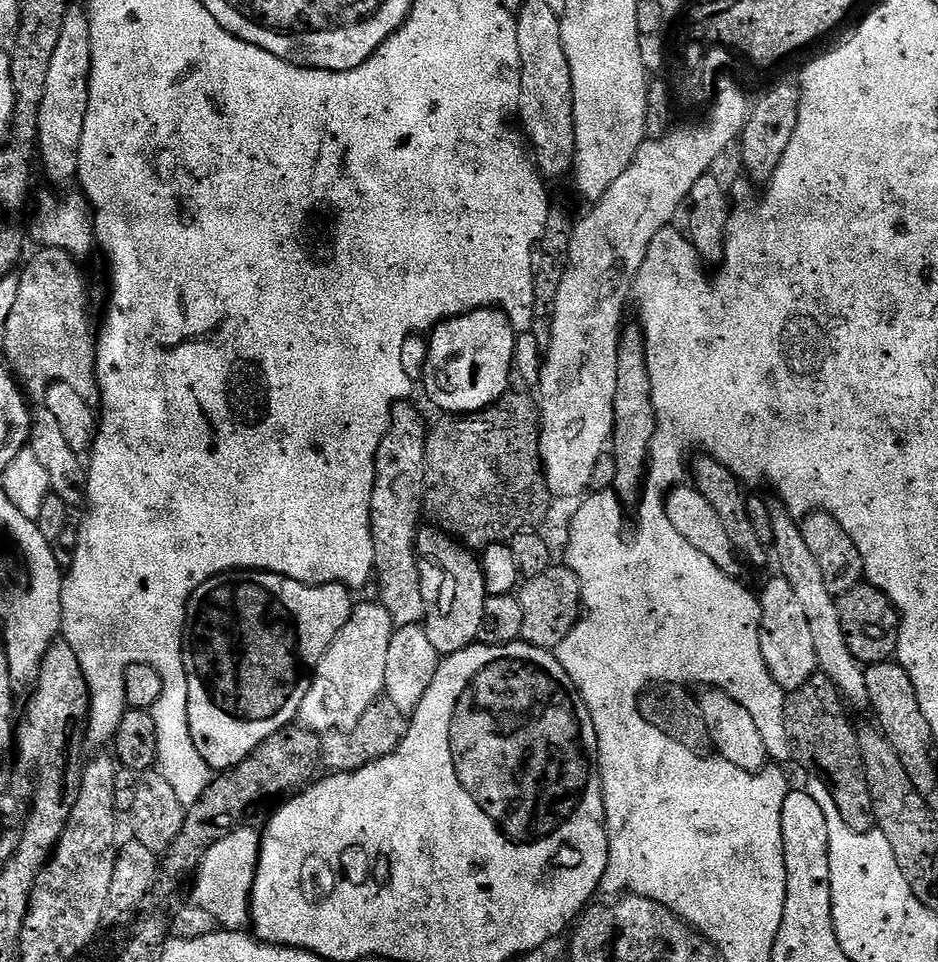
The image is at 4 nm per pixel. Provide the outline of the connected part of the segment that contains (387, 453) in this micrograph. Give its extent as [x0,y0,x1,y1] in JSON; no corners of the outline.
[371,402,429,628]

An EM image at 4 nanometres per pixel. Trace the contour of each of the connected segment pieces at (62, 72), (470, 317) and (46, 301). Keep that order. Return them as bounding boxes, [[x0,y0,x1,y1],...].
[[38,3,92,184],[424,308,518,413],[3,247,100,406]]

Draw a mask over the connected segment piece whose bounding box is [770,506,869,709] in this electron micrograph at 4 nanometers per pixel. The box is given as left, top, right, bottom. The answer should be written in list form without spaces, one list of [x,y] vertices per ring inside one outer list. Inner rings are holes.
[[[776,506],[772,512],[770,530],[772,532],[772,552],[778,560],[779,575],[786,577],[790,586],[794,586],[794,594],[798,602],[804,607],[806,618],[810,621],[810,635],[814,638],[814,654],[819,671],[824,672],[830,682],[840,690],[841,696],[849,705],[867,709],[868,691],[866,690],[865,665],[850,654],[846,646],[846,634],[842,634],[842,618],[838,618],[837,597],[826,588],[826,581],[814,554],[807,548],[806,540],[802,536],[799,521],[789,515],[782,506]]]

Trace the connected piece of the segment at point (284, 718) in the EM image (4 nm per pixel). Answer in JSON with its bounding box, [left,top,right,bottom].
[182,570,354,770]

